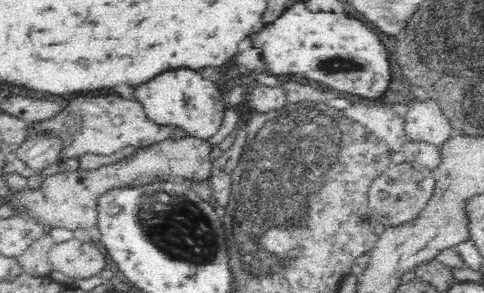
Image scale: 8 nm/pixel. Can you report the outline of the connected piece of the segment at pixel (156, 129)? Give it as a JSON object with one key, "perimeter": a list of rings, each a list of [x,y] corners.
{"perimeter":[[[80,95],[72,97],[60,115],[26,124],[25,139],[38,134],[52,134],[62,141],[58,157],[68,159],[87,154],[114,155],[116,151],[133,145],[139,149],[164,141],[185,137],[186,133],[179,125],[162,125],[152,121],[144,113],[138,101],[122,99],[116,95]]]}

